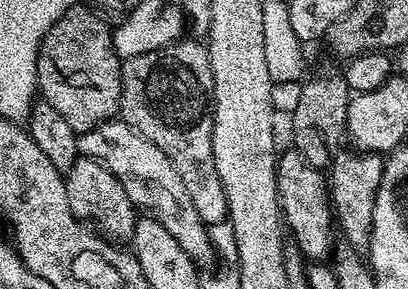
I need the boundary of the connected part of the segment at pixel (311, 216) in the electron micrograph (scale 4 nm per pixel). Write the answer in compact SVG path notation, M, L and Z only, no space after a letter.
M289 150L277 157L276 167L276 190L278 191L278 211L281 215L283 225L288 229L288 236L294 239L293 247L307 261L322 262L331 255L332 249L335 247L336 239L336 221L332 215L332 205L330 202L330 193L328 191L328 180L319 169L308 166L308 162L304 162L304 158L296 150Z

